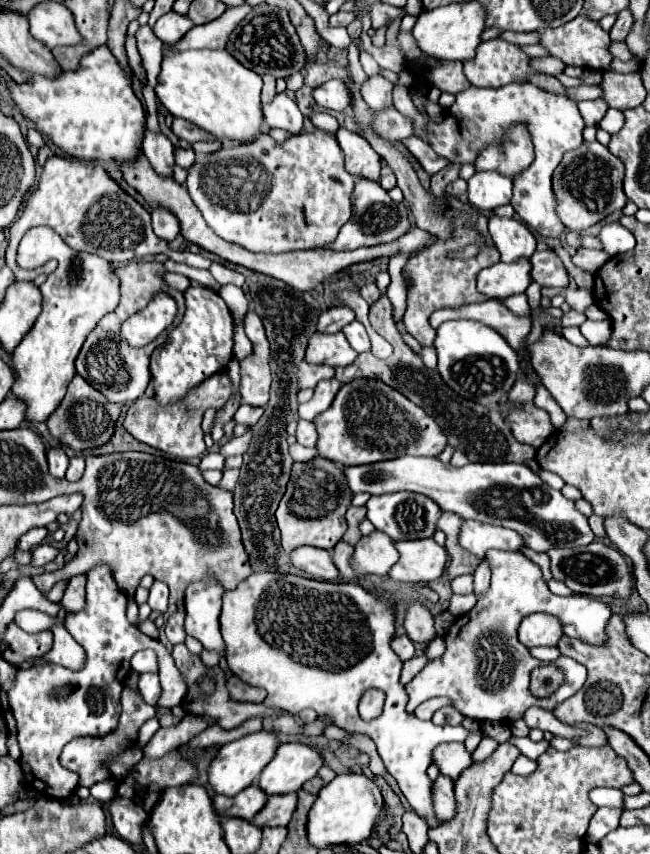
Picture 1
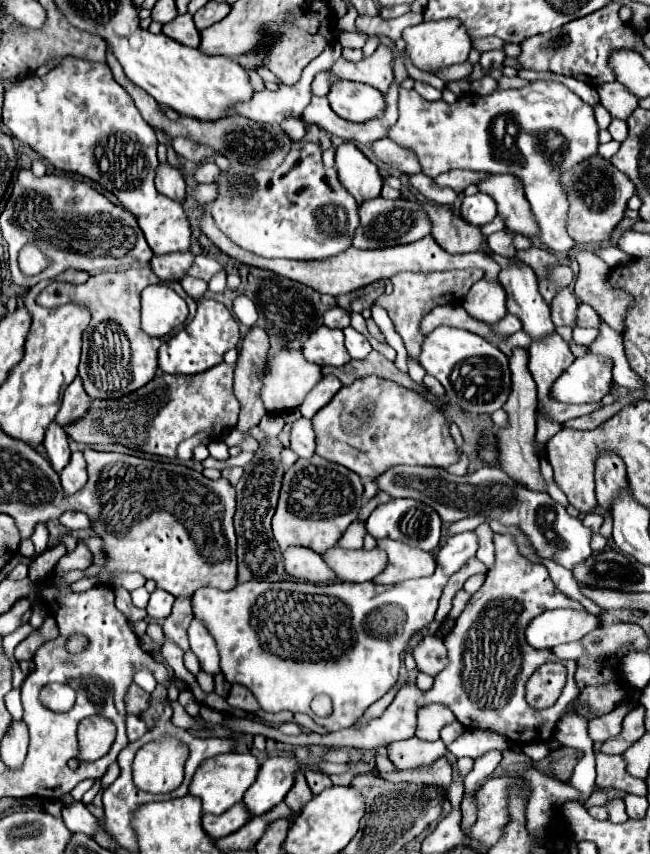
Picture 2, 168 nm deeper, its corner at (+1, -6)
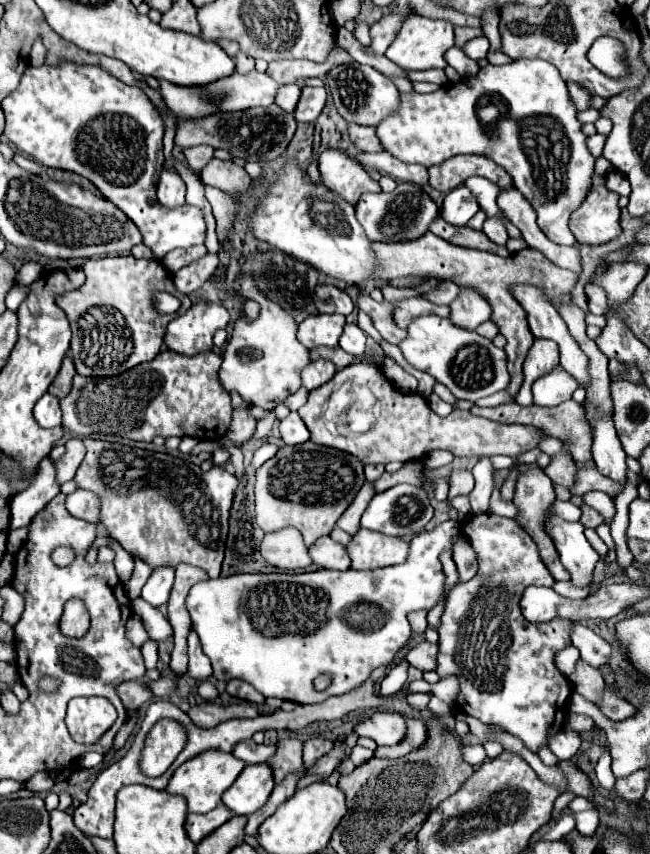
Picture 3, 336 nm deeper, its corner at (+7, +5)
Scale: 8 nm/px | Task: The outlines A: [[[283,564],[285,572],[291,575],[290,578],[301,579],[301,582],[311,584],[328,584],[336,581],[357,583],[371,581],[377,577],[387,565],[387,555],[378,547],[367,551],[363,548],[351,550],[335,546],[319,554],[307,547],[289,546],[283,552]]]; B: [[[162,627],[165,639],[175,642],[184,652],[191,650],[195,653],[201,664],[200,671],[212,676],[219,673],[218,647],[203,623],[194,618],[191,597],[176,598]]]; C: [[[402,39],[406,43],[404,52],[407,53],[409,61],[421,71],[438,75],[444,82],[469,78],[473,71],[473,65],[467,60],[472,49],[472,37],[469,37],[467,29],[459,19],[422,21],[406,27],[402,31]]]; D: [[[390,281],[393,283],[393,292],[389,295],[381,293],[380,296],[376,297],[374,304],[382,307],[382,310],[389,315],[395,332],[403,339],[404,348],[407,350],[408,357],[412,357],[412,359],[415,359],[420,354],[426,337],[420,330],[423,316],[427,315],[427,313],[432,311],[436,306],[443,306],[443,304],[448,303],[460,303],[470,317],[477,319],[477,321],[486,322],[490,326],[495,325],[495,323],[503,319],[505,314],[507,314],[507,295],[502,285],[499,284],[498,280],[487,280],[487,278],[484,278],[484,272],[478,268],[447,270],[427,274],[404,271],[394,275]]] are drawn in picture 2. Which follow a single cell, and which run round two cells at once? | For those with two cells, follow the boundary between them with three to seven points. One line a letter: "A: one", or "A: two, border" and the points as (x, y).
A: two, border (322, 554), (323, 561), (332, 570), (337, 580)
B: two, border (193, 617), (187, 628), (190, 649)
C: two, border (466, 60), (441, 68), (437, 74)
D: two, border (483, 278), (477, 280), (468, 289), (461, 302)

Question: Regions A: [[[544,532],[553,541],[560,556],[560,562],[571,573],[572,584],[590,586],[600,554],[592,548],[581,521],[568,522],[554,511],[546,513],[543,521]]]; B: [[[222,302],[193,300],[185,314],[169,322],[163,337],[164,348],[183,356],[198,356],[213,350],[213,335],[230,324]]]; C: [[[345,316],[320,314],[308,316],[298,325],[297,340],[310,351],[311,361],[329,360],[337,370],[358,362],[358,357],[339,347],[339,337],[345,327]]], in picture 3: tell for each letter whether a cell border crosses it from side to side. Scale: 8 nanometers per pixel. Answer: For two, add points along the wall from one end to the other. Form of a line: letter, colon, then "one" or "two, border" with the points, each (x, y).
A: one
B: one
C: two, border (338, 347), (317, 346), (309, 350)

